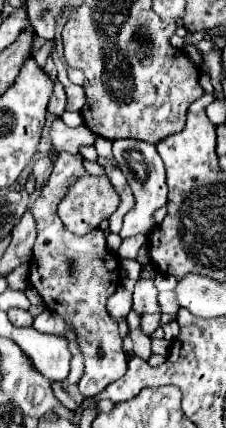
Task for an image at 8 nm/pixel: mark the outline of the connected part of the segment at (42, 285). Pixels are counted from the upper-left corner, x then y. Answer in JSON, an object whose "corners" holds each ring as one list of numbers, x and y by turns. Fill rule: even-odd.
{"corners":[[58,153,56,161,54,161,54,169,50,173,50,181,42,189,36,203,32,205,32,215,34,215,34,221,36,221,38,237,36,237,34,255,32,255,32,261,30,261,30,285,40,293,46,307,50,311,60,313,62,317,66,317,66,321,70,321,70,327,74,329,74,333,78,333,78,343,80,343,84,363,86,363,86,369,84,369,84,375,82,375,82,379,78,383,78,389,80,389,80,393,84,397,94,397,94,395,102,393,110,385,110,381,116,381,126,373,128,357,126,357,126,353,122,349,122,337,118,333,118,323,110,317,110,313,106,309,106,299,116,291,116,285,120,281,118,257,114,253,110,253,110,265,106,263,106,259,108,259,106,239,104,239,104,233,100,229,94,229,92,233,86,233,84,237,80,237,80,235,70,233,62,225,62,221,58,221,58,215,56,215,58,201,66,195,64,185,68,181,68,177,78,179,80,173,86,173,84,167,82,167,82,157,80,155,72,157,70,153]]}

